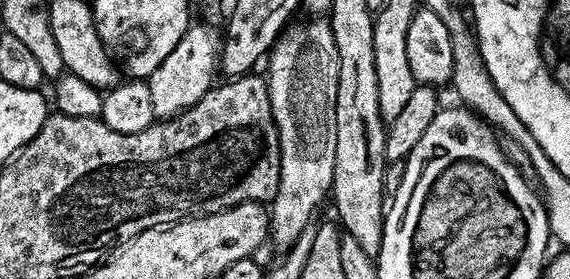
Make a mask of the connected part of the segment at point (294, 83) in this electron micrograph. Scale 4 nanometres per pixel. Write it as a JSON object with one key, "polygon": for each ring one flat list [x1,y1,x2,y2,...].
{"polygon":[[316,16,311,20,304,20,308,22,296,22,293,21,291,24,288,24,284,27,279,38,276,39,276,43,272,46,270,53,267,55,266,63,268,62,268,74,266,73,266,81,268,83,268,95,270,96,270,108,272,109,272,115,276,121,276,127,278,128,278,136,280,137,280,179,278,180,278,192,272,197,270,203,270,242,273,247,274,245,280,249,280,252,287,252,298,240,299,236,302,235,304,229,308,228,313,221,312,216,316,212,316,208,319,206,320,201,325,201,325,198,329,195,329,192,332,189,332,177,334,176,334,148,338,144,338,128,336,127,336,101,338,100,338,48,334,44,334,36,332,35,332,27,323,17]]}

